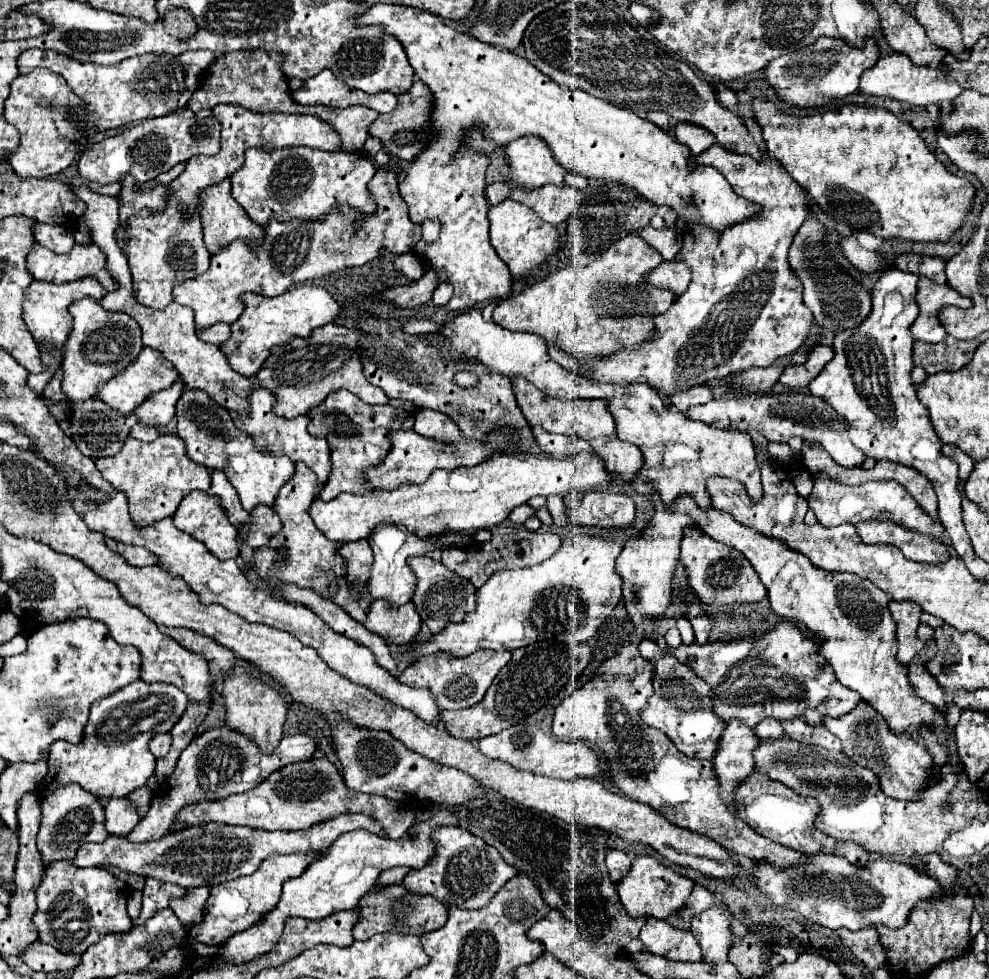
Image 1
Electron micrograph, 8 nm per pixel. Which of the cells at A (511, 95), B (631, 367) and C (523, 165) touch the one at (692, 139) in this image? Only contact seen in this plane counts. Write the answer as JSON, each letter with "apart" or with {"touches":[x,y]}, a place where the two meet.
{"A":{"touches":[683,144]},"B":{"touches":[704,150]},"C":"apart"}

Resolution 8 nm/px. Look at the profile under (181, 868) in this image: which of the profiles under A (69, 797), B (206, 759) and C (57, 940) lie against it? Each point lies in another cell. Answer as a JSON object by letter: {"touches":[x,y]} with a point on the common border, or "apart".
{"A":{"touches":[96,842]},"B":{"touches":[151,840]},"C":{"touches":[96,866]}}

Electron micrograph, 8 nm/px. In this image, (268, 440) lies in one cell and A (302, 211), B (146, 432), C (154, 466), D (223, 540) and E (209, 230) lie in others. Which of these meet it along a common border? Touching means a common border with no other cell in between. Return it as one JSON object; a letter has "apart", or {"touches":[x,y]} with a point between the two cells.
{"A":"apart","B":"apart","C":"apart","D":"apart","E":"apart"}

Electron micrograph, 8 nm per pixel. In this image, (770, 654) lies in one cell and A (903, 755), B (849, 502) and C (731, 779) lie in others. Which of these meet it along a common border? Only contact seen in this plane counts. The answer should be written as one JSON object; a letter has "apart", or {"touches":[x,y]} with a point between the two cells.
{"A":{"touches":[842,715]},"B":"apart","C":{"touches":[742,722]}}

